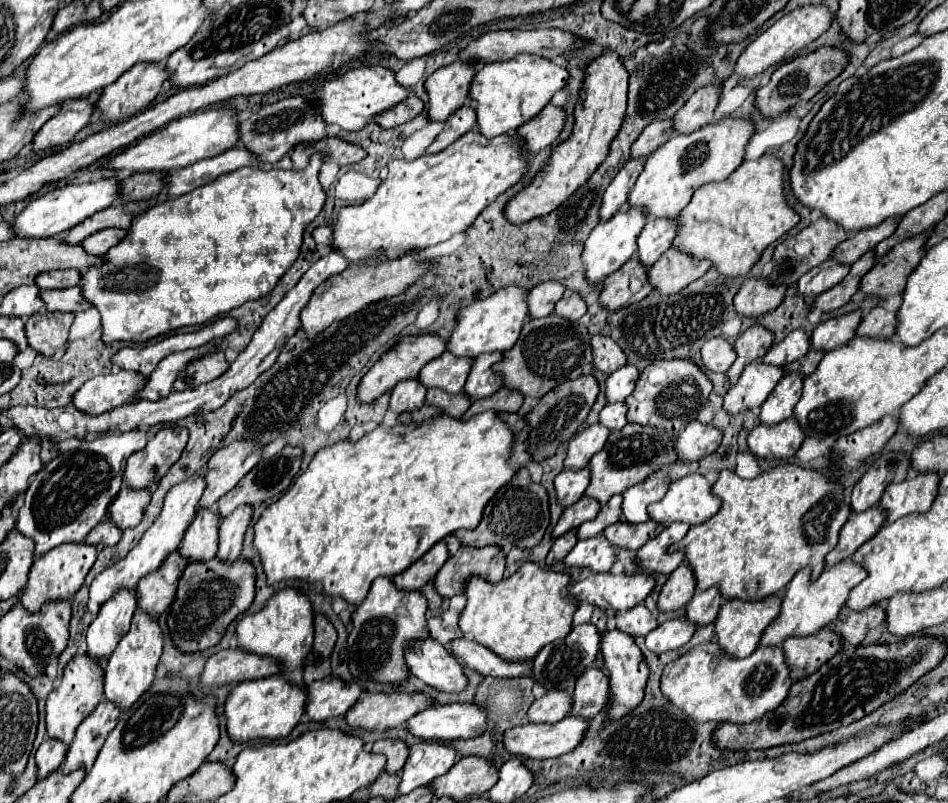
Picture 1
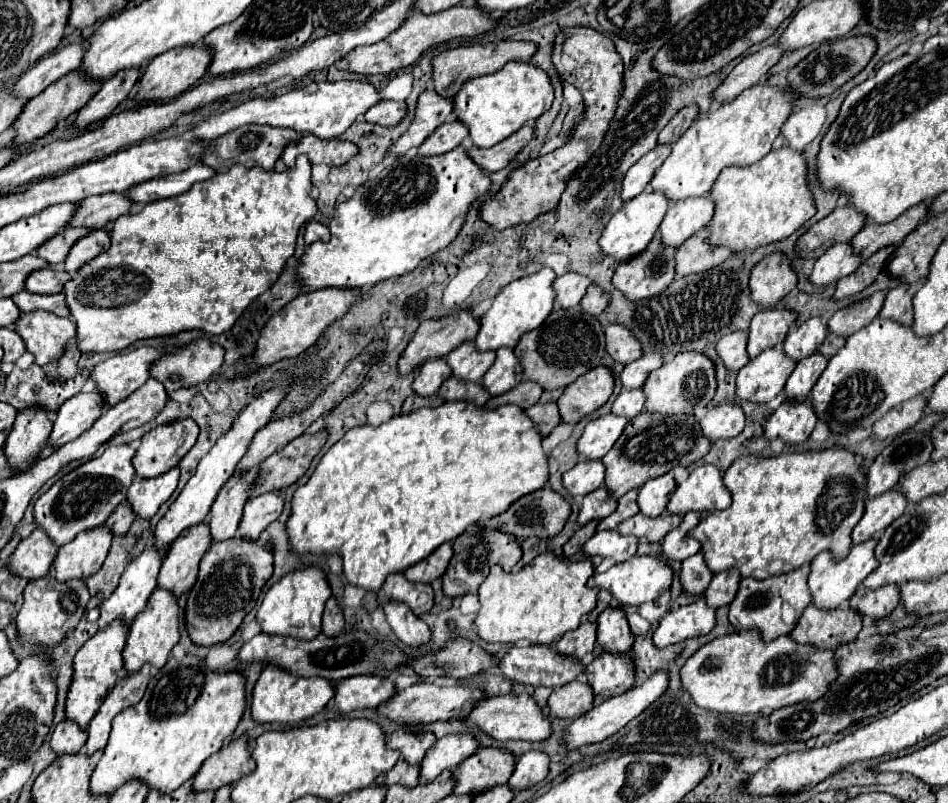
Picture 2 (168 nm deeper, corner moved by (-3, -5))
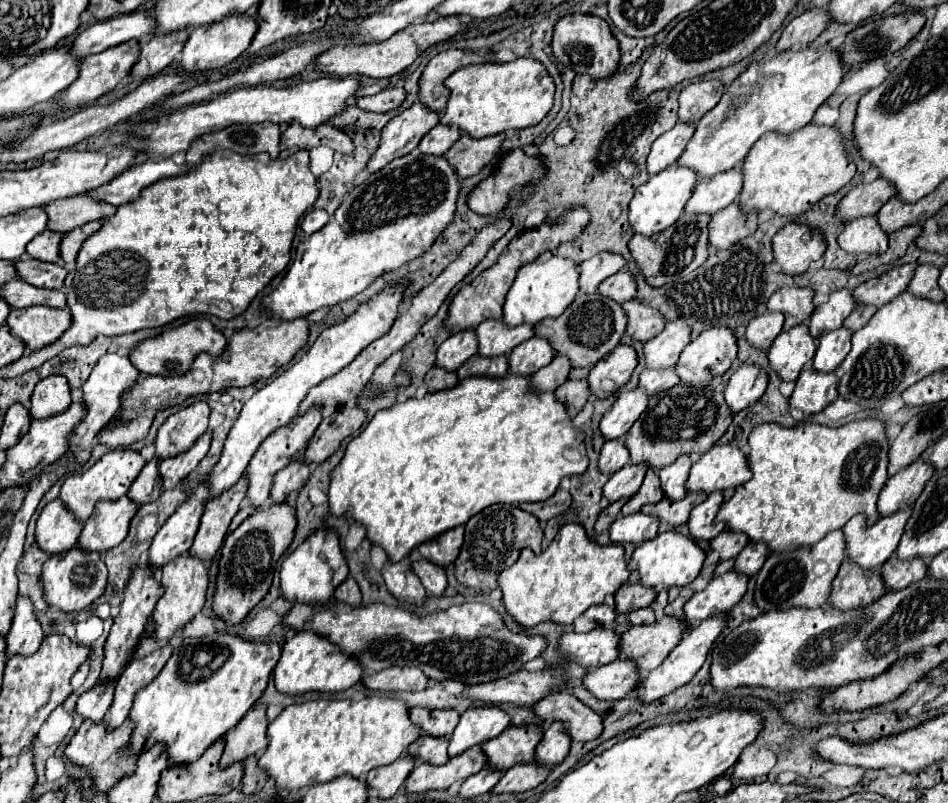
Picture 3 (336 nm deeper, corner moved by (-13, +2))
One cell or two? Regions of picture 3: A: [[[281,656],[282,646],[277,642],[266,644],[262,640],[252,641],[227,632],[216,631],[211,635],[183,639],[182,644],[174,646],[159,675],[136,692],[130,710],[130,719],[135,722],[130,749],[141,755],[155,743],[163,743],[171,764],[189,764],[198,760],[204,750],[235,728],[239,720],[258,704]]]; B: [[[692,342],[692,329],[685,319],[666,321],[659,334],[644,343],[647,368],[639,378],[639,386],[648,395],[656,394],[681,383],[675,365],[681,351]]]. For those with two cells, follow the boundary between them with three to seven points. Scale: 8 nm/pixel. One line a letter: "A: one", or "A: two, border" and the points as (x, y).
A: one
B: two, border (647, 367), (661, 368), (674, 367)

